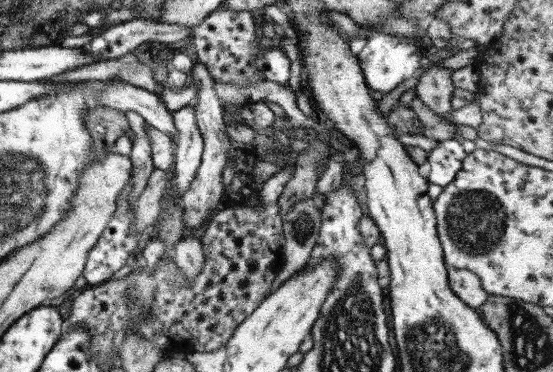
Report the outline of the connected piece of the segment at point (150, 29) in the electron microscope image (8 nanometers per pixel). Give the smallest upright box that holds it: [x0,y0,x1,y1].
[78,18,191,61]

